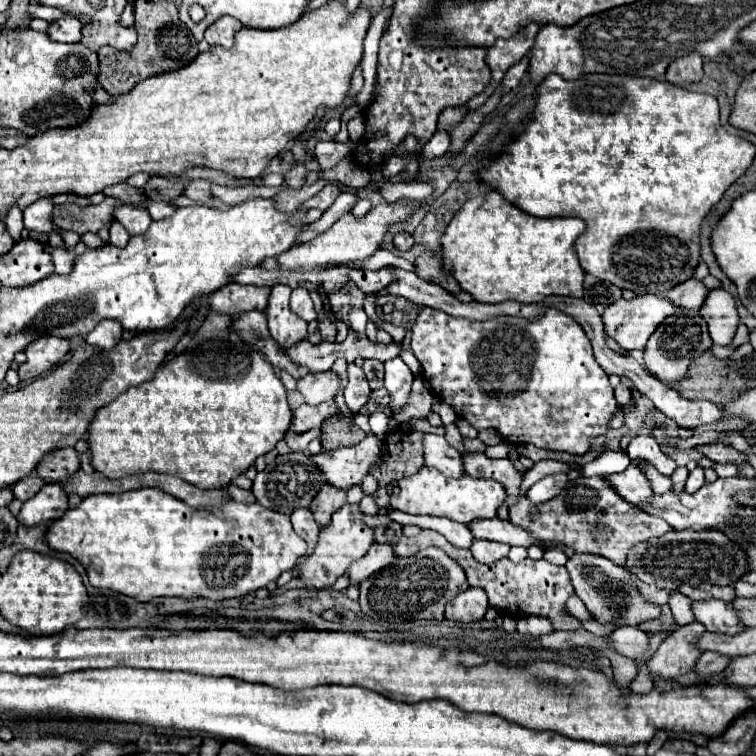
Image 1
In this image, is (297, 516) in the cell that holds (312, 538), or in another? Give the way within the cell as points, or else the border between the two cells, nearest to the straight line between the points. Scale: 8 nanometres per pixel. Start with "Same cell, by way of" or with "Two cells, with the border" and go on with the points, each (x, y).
Same cell, by way of (312, 536)

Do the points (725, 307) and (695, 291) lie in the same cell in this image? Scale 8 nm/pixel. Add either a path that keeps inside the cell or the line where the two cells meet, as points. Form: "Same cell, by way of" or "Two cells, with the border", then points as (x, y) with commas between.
Two cells, with the border (698, 313), (700, 311), (700, 308), (702, 307), (702, 304), (704, 304), (704, 302), (706, 301), (709, 291)

